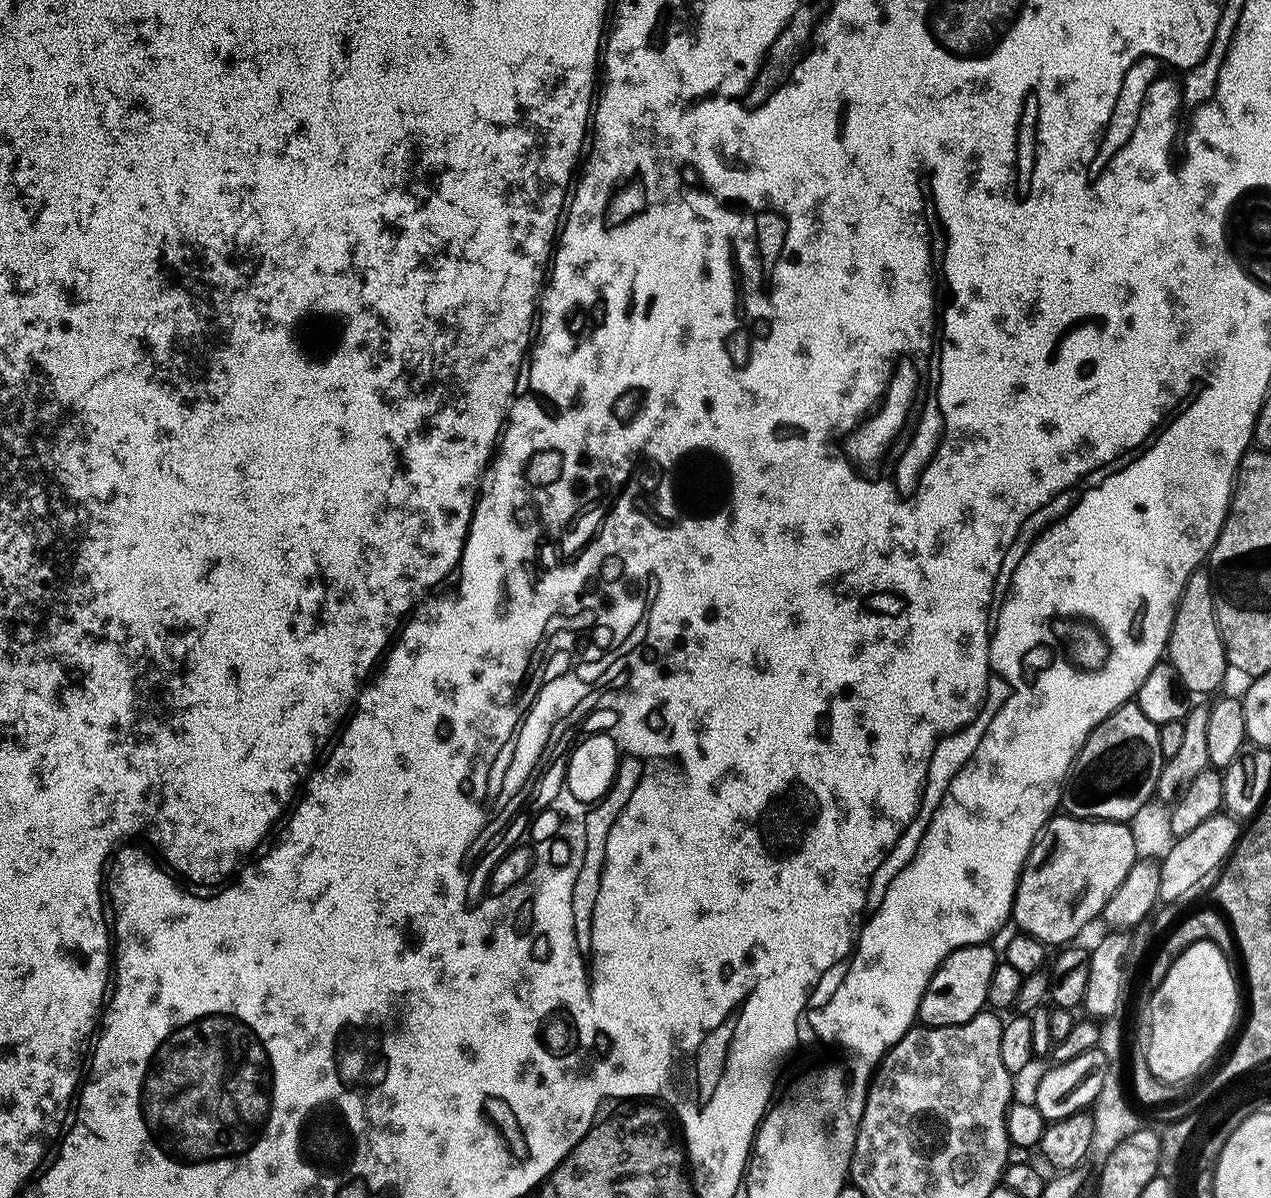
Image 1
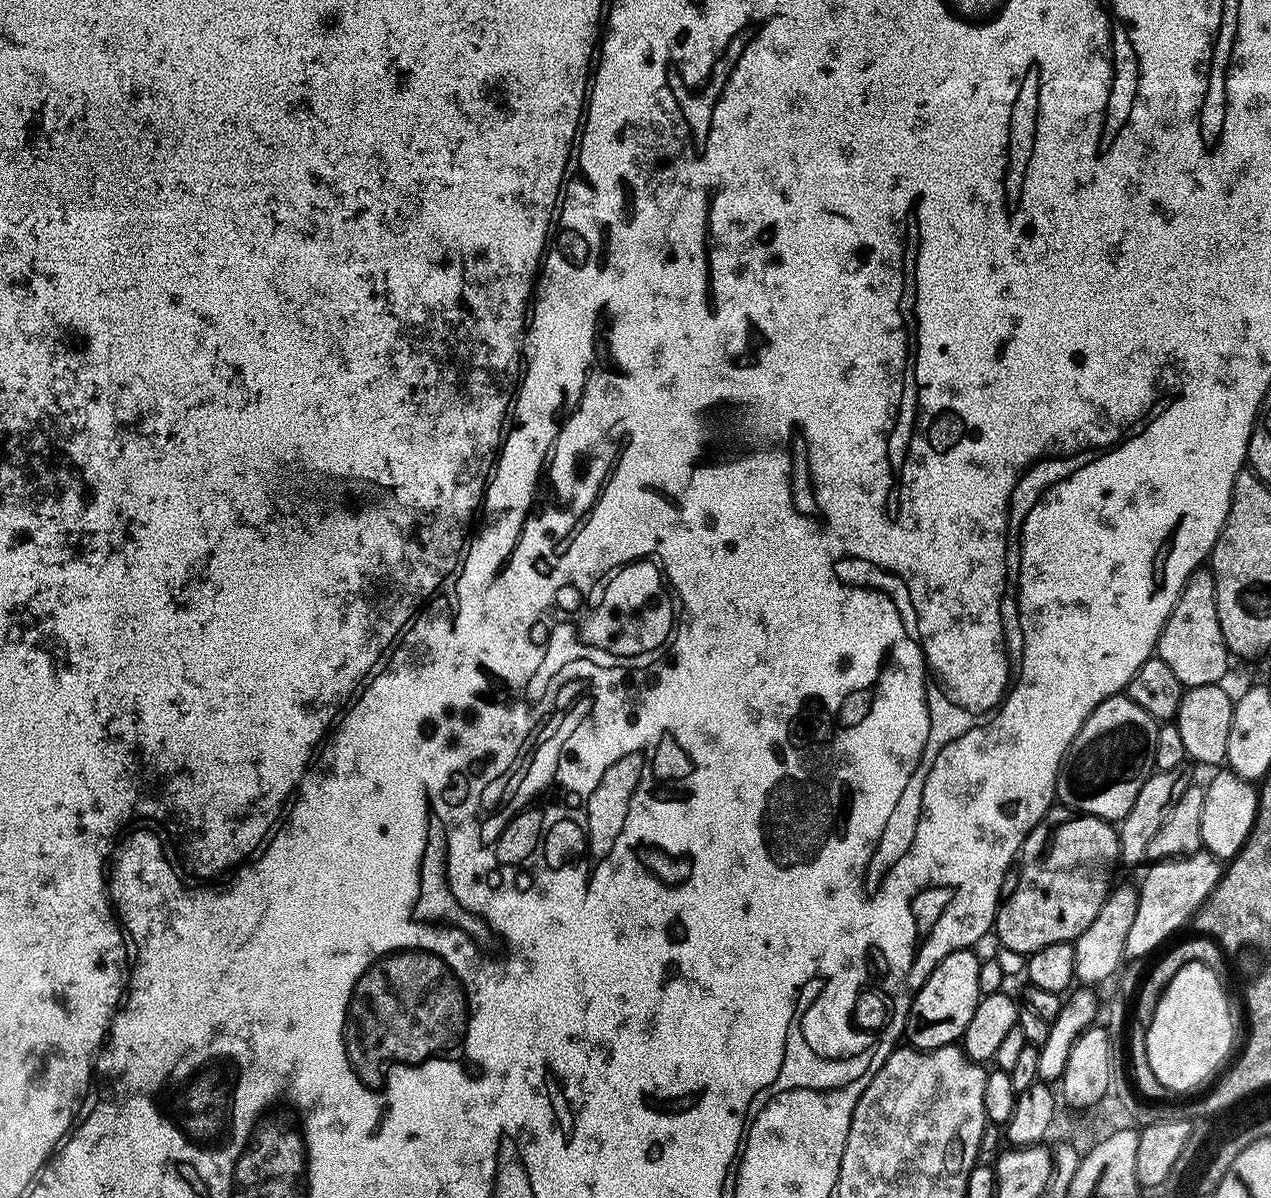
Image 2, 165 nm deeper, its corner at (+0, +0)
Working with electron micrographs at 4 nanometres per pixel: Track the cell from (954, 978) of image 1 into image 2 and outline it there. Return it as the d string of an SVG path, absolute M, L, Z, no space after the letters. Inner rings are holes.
M965 950L963 952L955 952L954 954L950 954L944 959L944 961L939 964L939 966L937 966L937 968L934 970L934 974L930 974L930 978L922 986L922 990L919 992L919 994L916 995L916 1001L912 1003L912 1009L908 1015L908 1025L904 1031L904 1036L906 1037L907 1043L911 1045L911 1047L916 1048L919 1052L933 1052L939 1048L950 1048L959 1045L961 1041L963 1041L966 1030L970 1026L970 1021L974 1018L974 1010L978 1010L978 1006L980 1005L980 1001L982 999L980 995L980 987L982 986L982 974L980 973L980 965L982 960L981 957L976 957L976 954L977 953L972 950Z

